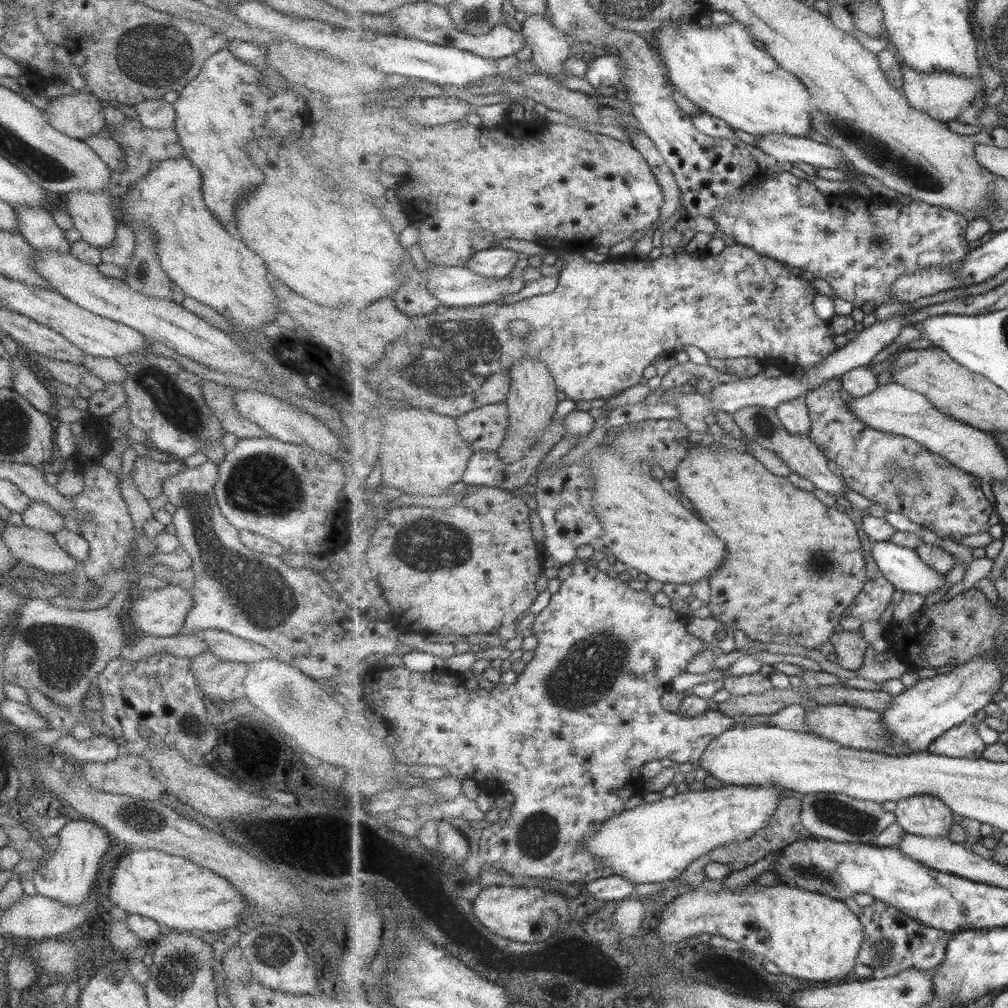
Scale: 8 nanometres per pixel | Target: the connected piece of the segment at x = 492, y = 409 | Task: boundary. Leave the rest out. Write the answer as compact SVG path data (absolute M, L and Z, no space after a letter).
M507 402L487 404L456 419L463 440L471 445L471 451L495 452L503 447L509 435L509 411Z

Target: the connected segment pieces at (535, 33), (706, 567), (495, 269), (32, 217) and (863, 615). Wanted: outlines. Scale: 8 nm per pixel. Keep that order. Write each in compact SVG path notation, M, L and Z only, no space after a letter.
M542 14L527 16L522 30L526 44L533 50L532 62L540 72L565 78L562 64L573 56L571 39Z
M649 420L649 424L645 424L641 430L637 430L637 432L625 432L625 434L613 434L611 438L609 438L609 448L595 448L585 454L584 457L592 457L593 462L589 464L589 469L591 469L591 481L595 483L594 491L592 492L592 499L590 500L591 505L593 507L594 513L599 517L599 520L602 524L601 531L601 540L599 543L603 544L606 550L611 552L617 561L623 562L627 568L635 568L639 572L639 574L646 574L653 580L658 580L659 582L664 583L673 583L673 584L695 584L695 582L699 582L701 578L710 578L710 576L724 563L724 560L727 557L727 545L723 544L723 540L703 522L703 520L699 520L695 514L691 514L677 498L673 498L665 488L663 488L663 484L651 474L651 468L655 466L661 466L667 475L671 475L679 468L679 465L687 456L688 453L688 440L689 440L689 428L682 424L677 420Z
M503 247L476 252L466 264L473 272L487 278L505 278L513 268L523 265L523 255Z
M14 208L14 225L16 232L35 249L69 252L71 244L45 209Z
M880 569L873 581L868 581L856 598L856 605L850 610L851 616L861 621L875 622L887 610L889 602L896 600L896 586L882 575Z

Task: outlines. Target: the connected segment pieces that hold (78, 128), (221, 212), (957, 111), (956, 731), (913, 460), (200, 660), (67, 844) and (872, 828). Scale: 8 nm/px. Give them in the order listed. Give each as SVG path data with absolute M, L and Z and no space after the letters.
M84 88L75 95L51 98L44 109L49 126L83 141L104 128L100 100Z
M231 48L219 49L204 61L200 72L182 88L177 99L172 102L176 112L173 129L177 133L179 144L184 150L184 156L200 170L203 204L221 224L234 224L237 198L241 198L243 193L263 180L261 171L250 164L244 144L265 136L295 141L300 138L301 128L309 123L308 101L305 98L291 90L272 95L260 89L260 80L262 76L254 64L249 66L248 63L233 58Z
M885 30L885 36L879 36L879 37L884 37L884 38L887 37L889 39L886 48L889 48L889 50L892 50L896 54L897 58L899 58L899 63L901 63L901 67L903 67L903 74L904 74L904 88L903 88L903 90L905 92L906 97L910 100L910 103L912 105L914 105L914 107L916 109L923 110L927 114L929 114L929 116L934 117L935 120L943 121L944 123L947 123L950 120L956 120L956 118L959 115L961 115L963 111L968 110L971 106L973 106L980 99L980 94L982 94L982 92L984 92L985 86L983 85L983 79L981 79L981 77L968 77L968 76L958 75L958 74L951 73L951 72L919 72L919 70L913 70L913 68L911 68L911 66L908 66L907 64L905 64L903 56L901 56L897 50L898 48L895 47L890 42L890 38L888 36L887 30Z
M969 720L941 735L930 744L928 750L935 755L977 760L984 758L987 747L981 736L977 734L977 728Z
M841 376L832 378L824 382L821 388L811 390L805 400L810 411L811 423L813 423L810 440L825 453L827 459L836 463L841 476L853 491L863 495L872 503L880 504L889 513L904 514L911 521L930 530L941 539L960 543L965 536L989 532L989 528L996 519L997 510L983 494L981 482L977 476L955 467L943 456L931 452L927 447L912 439L867 427L863 420L857 419L851 413L849 404L841 398L839 394L841 386Z
M207 650L206 653L190 658L189 670L193 673L201 694L218 701L231 702L243 696L242 680L248 667L247 662L223 662Z
M72 815L67 823L56 834L58 845L43 865L31 871L31 882L36 894L49 900L57 900L65 906L79 906L87 900L97 869L99 859L103 856L112 841L109 835L91 819Z
M820 792L804 795L803 810L800 819L809 835L819 837L826 841L838 843L863 843L872 842L898 818L894 812L885 811L881 803L870 800L859 800L846 794Z

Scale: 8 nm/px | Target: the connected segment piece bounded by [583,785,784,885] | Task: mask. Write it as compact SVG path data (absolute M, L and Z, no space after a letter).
M724 785L718 789L677 792L673 797L663 797L653 803L642 802L634 809L614 816L583 843L604 862L606 868L613 870L614 875L623 876L635 885L675 881L703 854L709 854L724 844L743 842L770 826L783 799L783 788L775 785Z

